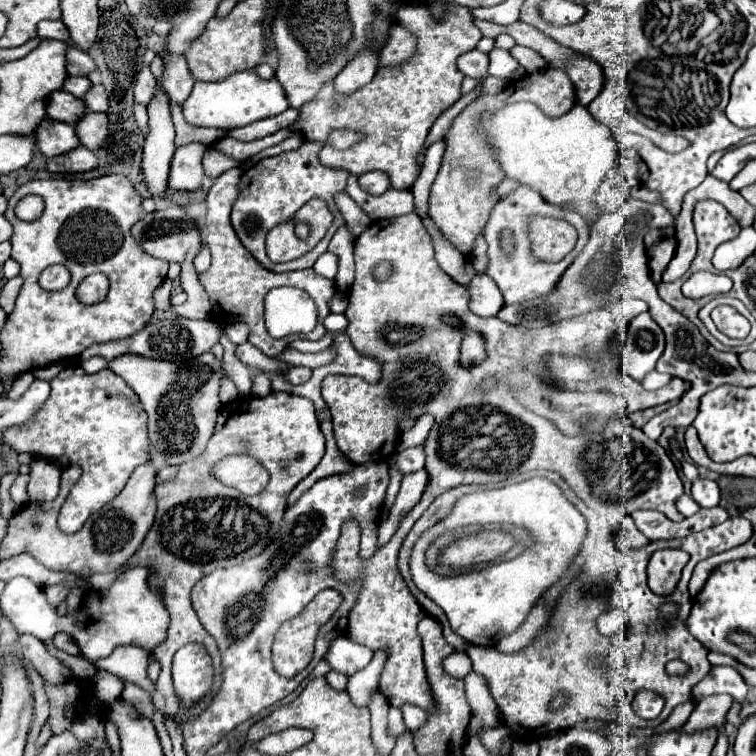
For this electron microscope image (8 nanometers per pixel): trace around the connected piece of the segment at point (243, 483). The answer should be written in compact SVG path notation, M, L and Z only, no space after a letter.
M243 454L243 464L221 460L215 468L215 476L243 494L259 494L269 482L269 472L249 454Z

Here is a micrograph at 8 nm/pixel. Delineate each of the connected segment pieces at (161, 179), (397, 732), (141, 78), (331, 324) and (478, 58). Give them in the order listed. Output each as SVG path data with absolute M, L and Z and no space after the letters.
M157 88L157 98L149 104L149 136L145 138L143 174L145 184L153 196L165 194L165 182L169 176L169 162L175 152L175 130L169 114L167 94Z
M391 708L389 710L389 722L387 722L387 730L393 738L399 738L401 734L407 732L405 728L405 722L403 722L403 716L401 716L401 710L399 708Z
M145 64L137 76L137 86L135 86L135 102L147 106L153 96L155 96L155 86L157 82L153 82L153 74L149 70L149 64Z
M327 314L325 320L323 320L323 326L329 332L345 332L347 318L345 318L345 314Z
M471 50L459 56L459 68L463 70L463 74L473 76L477 80L485 80L485 76L489 76L487 66L489 66L489 56L479 50Z

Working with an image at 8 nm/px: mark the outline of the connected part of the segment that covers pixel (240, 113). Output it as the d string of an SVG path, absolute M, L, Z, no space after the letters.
M255 70L237 72L221 82L201 82L197 80L193 92L189 94L187 102L183 102L183 116L191 126L197 128L221 128L233 130L247 126L251 122L277 116L289 108L285 98L285 90L277 80L263 80L255 74Z

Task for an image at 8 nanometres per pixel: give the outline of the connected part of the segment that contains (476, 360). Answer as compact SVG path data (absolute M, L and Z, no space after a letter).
M465 328L463 342L461 342L461 362L467 362L469 366L477 366L485 358L487 358L485 338L479 332Z

